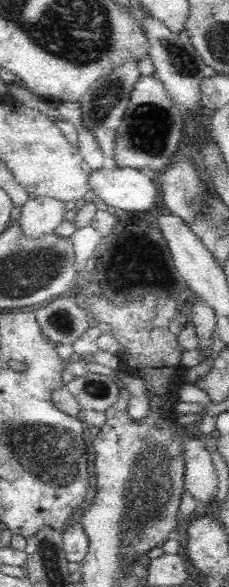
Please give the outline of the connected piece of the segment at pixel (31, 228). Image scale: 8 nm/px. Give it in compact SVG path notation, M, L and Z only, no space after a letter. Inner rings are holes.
M37 197L36 199L28 199L20 206L20 233L26 239L39 239L40 236L46 233L52 233L62 223L64 218L64 203L50 197Z

